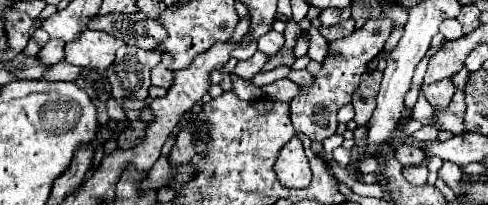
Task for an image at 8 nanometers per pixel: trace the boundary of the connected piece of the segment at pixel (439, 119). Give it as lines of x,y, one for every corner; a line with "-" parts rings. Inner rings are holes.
462,68
456,76
452,76
452,82
456,82
456,94
450,102
450,106
444,112
434,114
434,128
448,130
452,134
466,134
468,128
464,124
466,114
466,102
464,102
464,82
468,80
468,70

